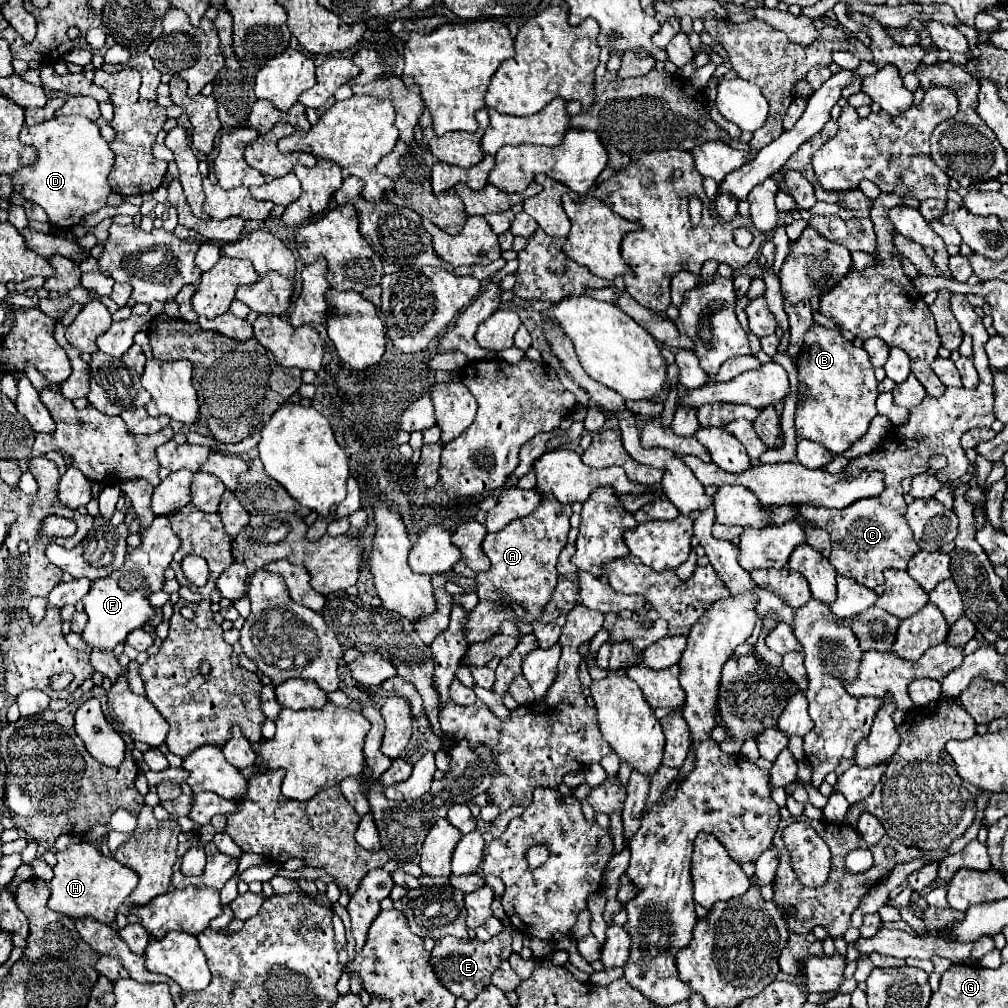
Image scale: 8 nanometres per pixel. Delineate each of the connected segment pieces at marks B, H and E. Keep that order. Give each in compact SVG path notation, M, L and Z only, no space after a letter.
M814 323L804 335L804 345L798 355L798 377L808 385L806 401L796 411L798 439L822 443L832 453L846 451L866 433L868 423L876 415L878 381L866 351L842 339L838 329L828 331Z
M72 843L66 851L56 853L56 859L58 863L54 867L54 879L50 881L52 895L48 905L70 917L94 917L96 921L110 925L118 907L138 885L138 875L132 869L112 857L104 857L92 843Z
M504 927L500 935L494 935L490 941L480 939L456 939L456 937L442 937L436 941L434 951L430 953L430 965L438 979L444 983L450 993L456 997L464 997L466 1001L472 1001L478 991L482 991L486 985L490 985L490 977L498 965L510 957L512 951L512 929Z

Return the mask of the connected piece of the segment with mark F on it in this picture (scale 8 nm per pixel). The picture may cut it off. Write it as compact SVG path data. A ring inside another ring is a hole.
M160 515L142 533L142 547L130 549L126 555L126 563L118 571L92 583L88 595L82 599L84 611L88 615L86 629L82 631L82 639L86 645L100 651L112 651L116 645L126 641L130 631L142 627L154 615L148 593L162 589L164 569L170 565L178 545L180 539L172 533L168 517Z

